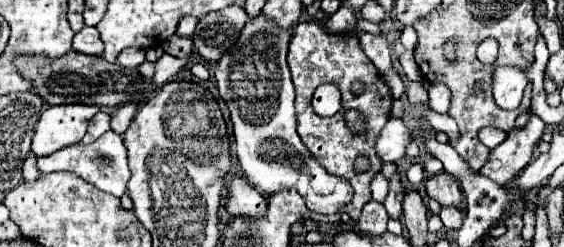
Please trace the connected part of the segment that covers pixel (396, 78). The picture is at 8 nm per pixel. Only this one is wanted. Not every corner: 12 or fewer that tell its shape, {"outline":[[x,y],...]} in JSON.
{"outline":[[394,69],[388,71],[392,97],[400,99],[404,93],[404,81]]}

